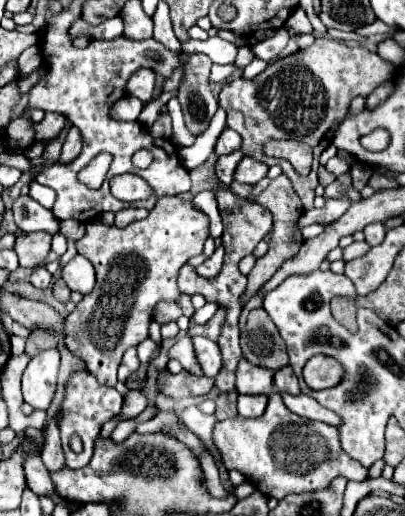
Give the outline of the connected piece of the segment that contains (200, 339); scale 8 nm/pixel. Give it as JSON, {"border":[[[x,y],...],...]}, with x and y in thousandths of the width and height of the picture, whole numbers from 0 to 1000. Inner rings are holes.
{"border":[[[479,651],[474,663],[479,663],[484,694],[489,694],[504,725],[528,733],[538,725],[538,717],[548,717],[548,686],[543,686],[538,663],[514,659],[504,651]]]}

